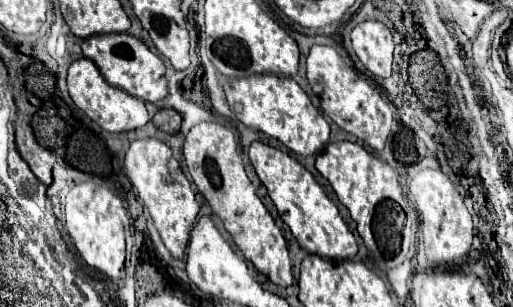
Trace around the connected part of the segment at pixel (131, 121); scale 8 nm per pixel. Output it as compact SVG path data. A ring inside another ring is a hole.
M80 58L74 60L68 68L68 92L70 98L74 100L74 104L86 112L86 116L90 120L94 120L100 128L104 128L106 132L128 132L134 128L144 126L150 116L146 112L146 106L142 100L132 98L128 92L110 86L102 74L98 72L96 64L92 64L92 60L88 58Z

